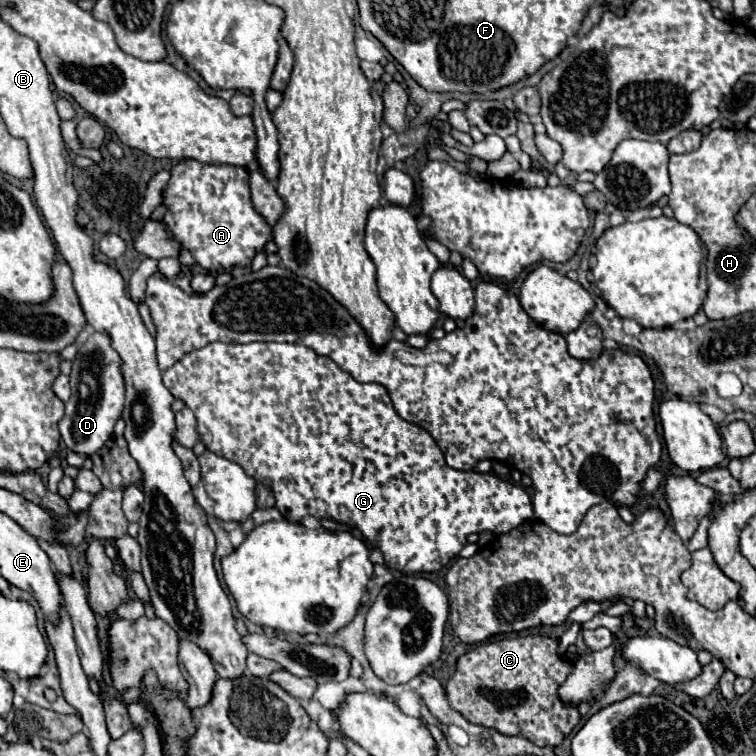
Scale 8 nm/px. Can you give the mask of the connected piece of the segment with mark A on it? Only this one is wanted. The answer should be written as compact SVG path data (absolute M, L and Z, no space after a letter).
M188 159L174 165L170 173L172 179L164 189L164 205L168 205L164 223L180 245L210 273L250 265L254 253L272 239L272 227L252 207L248 171L236 165L204 165Z

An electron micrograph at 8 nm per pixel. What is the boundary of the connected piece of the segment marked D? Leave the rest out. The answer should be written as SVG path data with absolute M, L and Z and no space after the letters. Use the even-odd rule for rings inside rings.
M90 333L90 337L80 347L72 373L70 373L72 397L66 403L66 415L58 423L60 435L66 447L74 453L94 455L114 431L114 425L124 407L124 379L120 375L120 357L112 351L110 339L104 333ZM102 387L104 387L104 403L102 403Z

